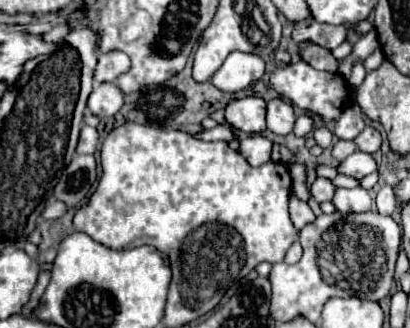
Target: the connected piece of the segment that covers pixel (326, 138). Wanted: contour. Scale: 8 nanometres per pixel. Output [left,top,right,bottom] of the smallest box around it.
[313,127,333,149]

